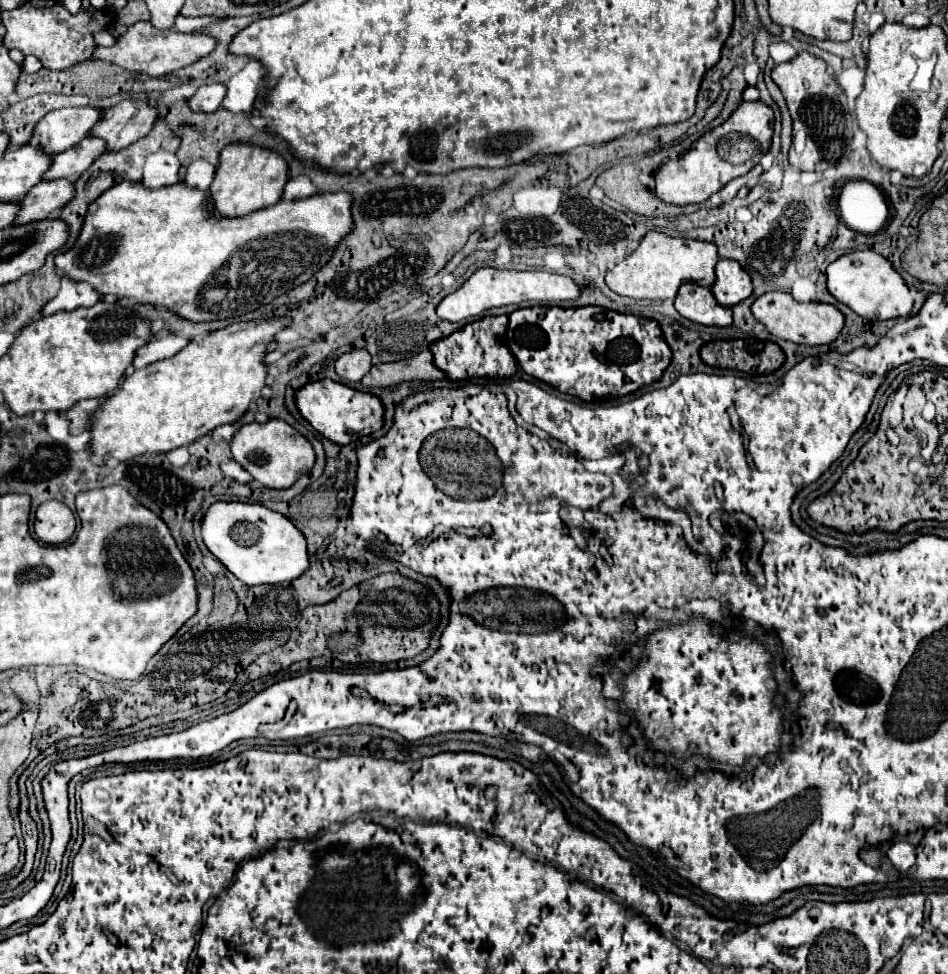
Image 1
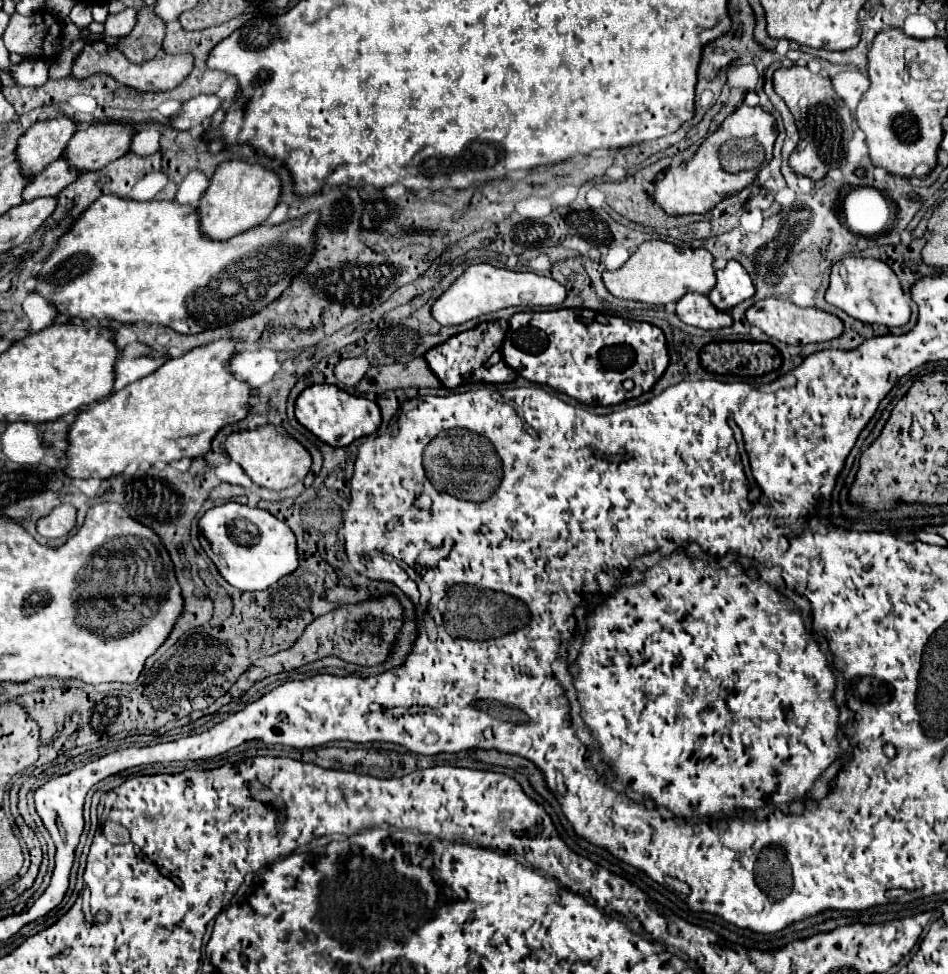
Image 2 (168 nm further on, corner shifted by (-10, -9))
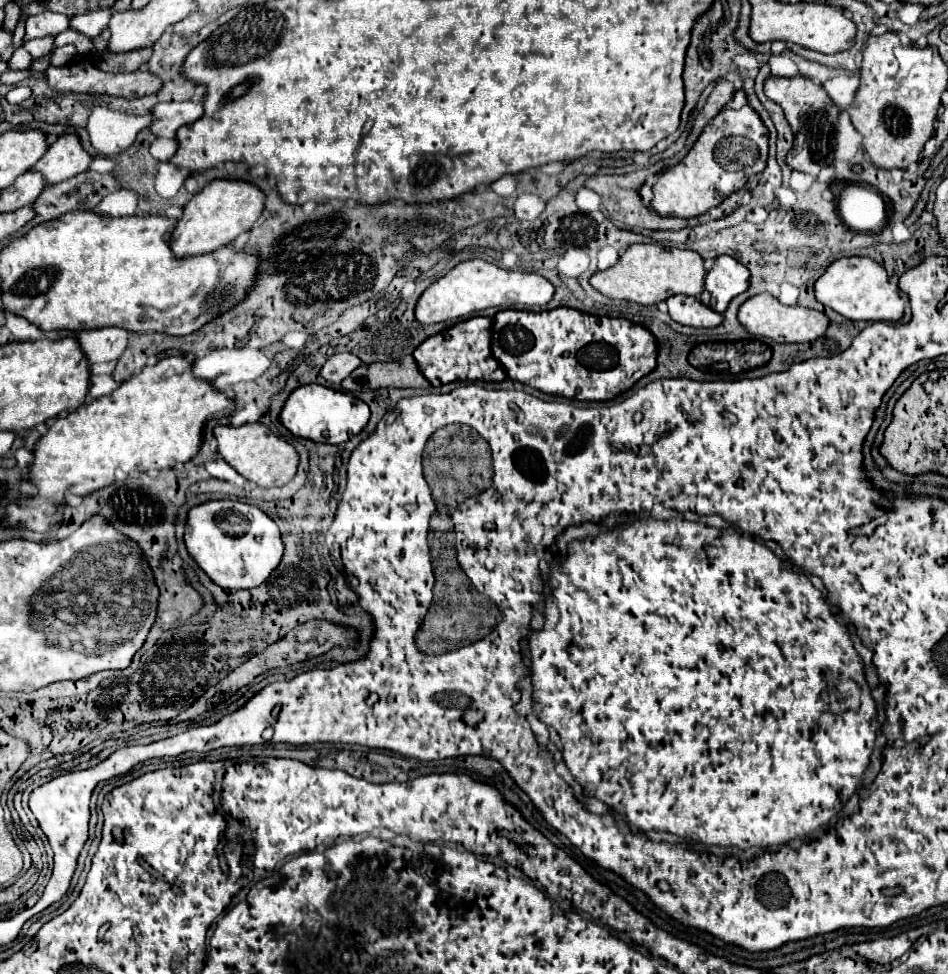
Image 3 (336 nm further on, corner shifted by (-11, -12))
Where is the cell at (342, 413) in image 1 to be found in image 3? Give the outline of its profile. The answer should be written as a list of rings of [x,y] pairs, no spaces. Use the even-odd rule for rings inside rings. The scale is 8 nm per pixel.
[[[324,385],[298,387],[296,391],[292,391],[292,395],[288,397],[280,413],[280,421],[294,435],[312,439],[316,443],[330,443],[330,445],[346,443],[350,437],[364,431],[364,427],[368,425],[368,419],[370,419],[370,407],[364,401]]]

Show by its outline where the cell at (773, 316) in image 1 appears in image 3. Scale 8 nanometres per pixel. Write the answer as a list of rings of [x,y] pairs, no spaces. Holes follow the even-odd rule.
[[[768,293],[750,297],[740,307],[738,321],[752,335],[768,337],[768,339],[774,339],[778,343],[806,343],[806,341],[814,341],[814,339],[822,337],[828,331],[828,325],[830,325],[830,319],[824,313],[814,311],[814,309],[806,309],[806,307],[786,307],[776,297],[772,297]]]

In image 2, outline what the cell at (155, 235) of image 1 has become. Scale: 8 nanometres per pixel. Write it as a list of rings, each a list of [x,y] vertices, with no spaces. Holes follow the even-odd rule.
[[[99,196],[97,202],[93,202],[87,210],[83,210],[83,214],[79,214],[79,218],[75,218],[75,222],[71,222],[71,226],[67,228],[67,232],[63,236],[59,236],[57,246],[53,248],[53,252],[43,260],[43,268],[37,274],[37,286],[35,286],[35,294],[43,296],[45,300],[49,300],[55,310],[59,314],[65,314],[69,318],[97,318],[97,320],[117,320],[121,324],[137,324],[137,322],[145,322],[145,324],[159,324],[159,326],[167,326],[173,328],[179,334],[199,334],[203,330],[211,330],[217,326],[227,326],[235,320],[247,318],[255,312],[259,312],[263,306],[271,304],[271,300],[279,298],[281,290],[289,286],[289,282],[293,280],[293,276],[297,276],[305,264],[309,262],[311,254],[313,254],[313,236],[315,236],[315,226],[317,226],[319,216],[317,214],[305,214],[301,218],[295,220],[287,220],[279,226],[257,226],[251,228],[247,232],[241,232],[229,240],[221,240],[221,242],[211,242],[209,238],[205,238],[199,230],[199,220],[197,220],[197,212],[193,210],[193,206],[181,206],[177,202],[135,202],[135,200],[123,200],[117,196]]]

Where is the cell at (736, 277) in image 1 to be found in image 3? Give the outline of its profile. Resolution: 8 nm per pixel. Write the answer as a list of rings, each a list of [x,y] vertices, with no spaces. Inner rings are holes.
[[[718,257],[714,259],[714,265],[706,275],[700,301],[718,313],[724,313],[728,309],[728,303],[748,289],[748,279],[748,269],[736,259]]]

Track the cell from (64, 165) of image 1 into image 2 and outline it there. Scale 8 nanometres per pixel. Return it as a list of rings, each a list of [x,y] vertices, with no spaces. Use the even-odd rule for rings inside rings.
[[[63,158],[51,162],[43,172],[35,174],[23,190],[23,202],[31,202],[39,196],[57,196],[67,184],[71,184],[79,172],[69,168]]]

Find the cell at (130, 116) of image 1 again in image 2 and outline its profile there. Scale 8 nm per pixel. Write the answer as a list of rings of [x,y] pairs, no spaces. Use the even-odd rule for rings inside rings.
[[[123,124],[79,126],[63,150],[63,158],[75,170],[101,170],[129,152],[133,128]]]

